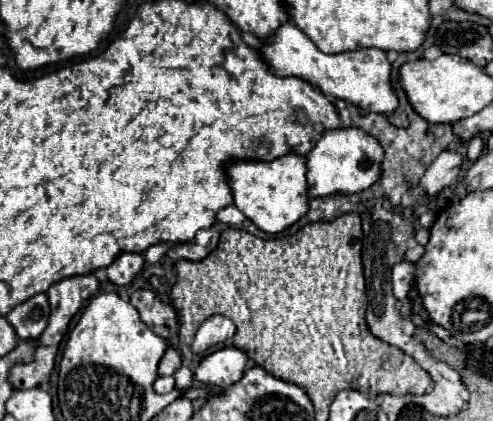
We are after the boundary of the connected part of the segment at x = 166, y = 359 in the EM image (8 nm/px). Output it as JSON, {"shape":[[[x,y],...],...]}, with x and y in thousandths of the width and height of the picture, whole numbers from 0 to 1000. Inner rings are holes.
{"shape":[[[341,822],[337,836],[333,836],[333,846],[329,846],[329,855],[325,855],[325,865],[320,865],[320,893],[345,893],[345,888],[353,888],[365,869],[369,869],[365,841],[361,841],[349,822]]]}

